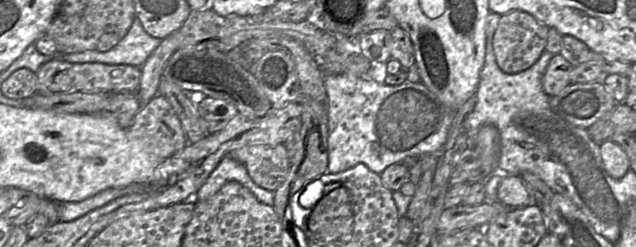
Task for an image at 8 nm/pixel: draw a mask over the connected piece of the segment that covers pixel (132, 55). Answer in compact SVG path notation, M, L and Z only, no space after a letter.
M134 18L127 34L116 46L106 52L84 51L81 53L61 54L60 58L69 63L128 64L141 67L162 39L149 35L139 18Z

